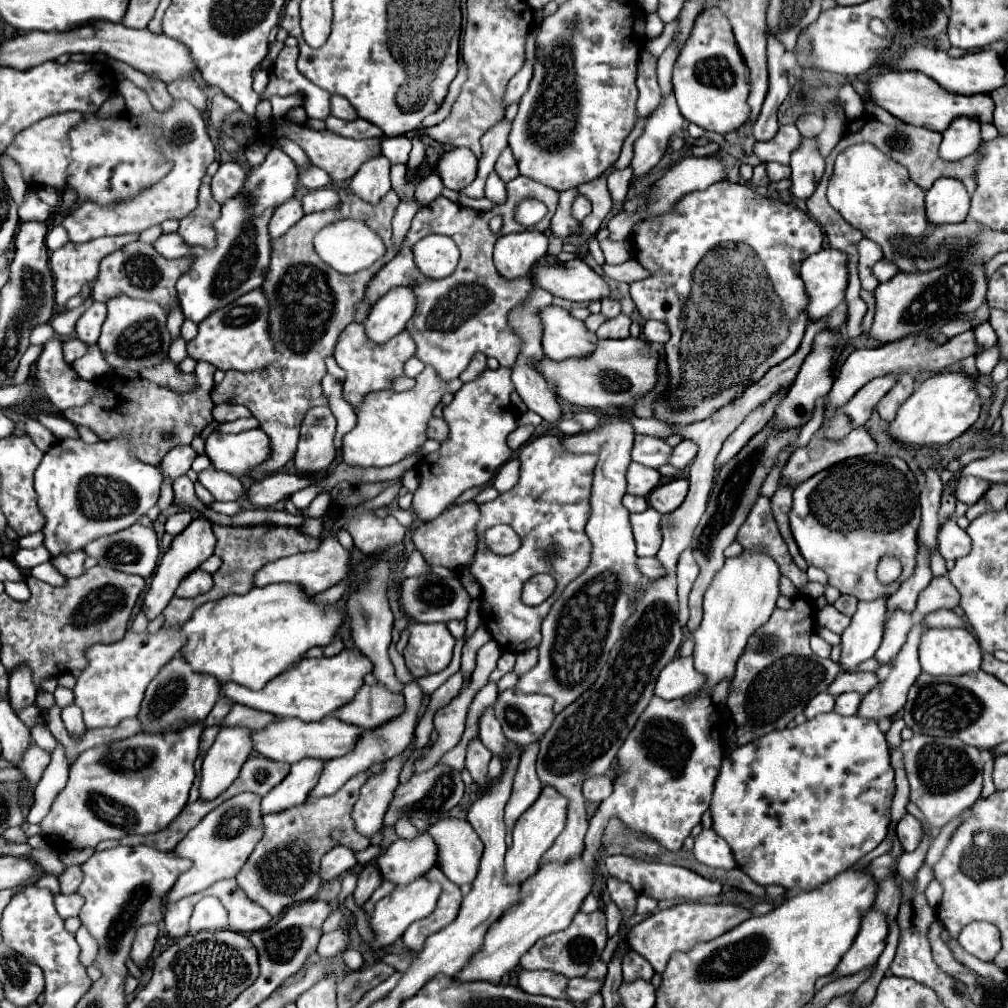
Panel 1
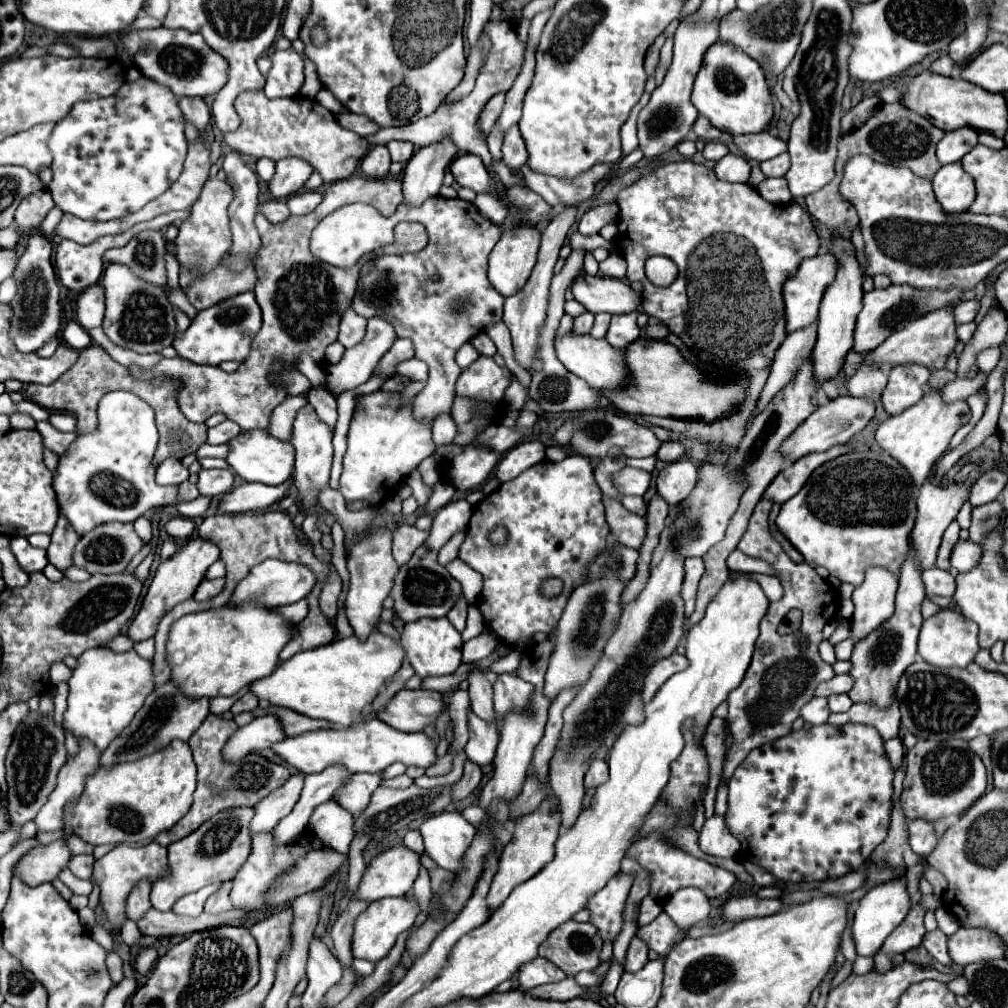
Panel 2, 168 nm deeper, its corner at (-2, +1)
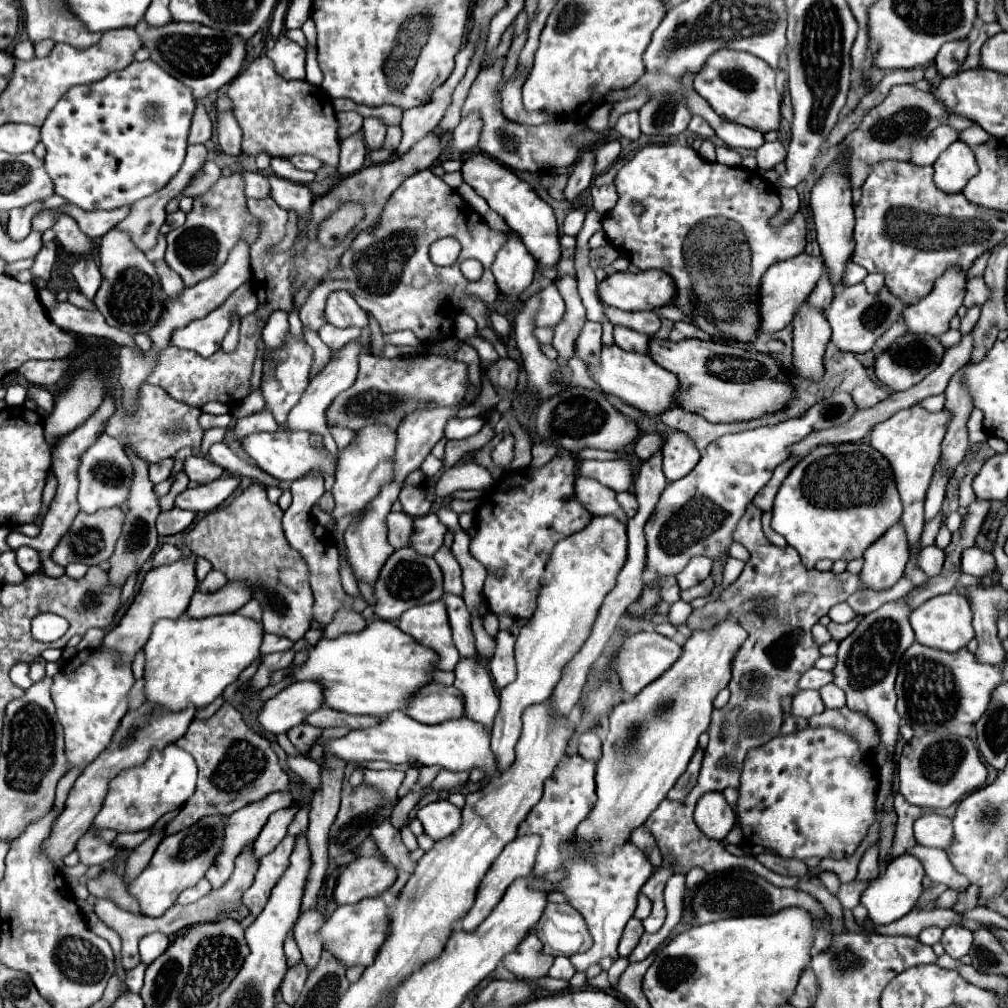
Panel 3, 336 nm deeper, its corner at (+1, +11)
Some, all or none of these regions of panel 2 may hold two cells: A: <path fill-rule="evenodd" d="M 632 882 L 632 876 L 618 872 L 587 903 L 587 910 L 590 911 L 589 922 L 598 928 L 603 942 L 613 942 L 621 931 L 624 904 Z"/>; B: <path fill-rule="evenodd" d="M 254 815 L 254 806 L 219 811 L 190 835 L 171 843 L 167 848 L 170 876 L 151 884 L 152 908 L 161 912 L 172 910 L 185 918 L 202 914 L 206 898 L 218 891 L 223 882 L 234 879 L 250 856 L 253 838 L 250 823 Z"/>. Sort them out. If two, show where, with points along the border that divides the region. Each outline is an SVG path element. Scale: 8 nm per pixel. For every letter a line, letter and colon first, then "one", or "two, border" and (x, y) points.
A: one
B: two, border (222, 882), (213, 882), (193, 892), (184, 894), (172, 906), (172, 909)

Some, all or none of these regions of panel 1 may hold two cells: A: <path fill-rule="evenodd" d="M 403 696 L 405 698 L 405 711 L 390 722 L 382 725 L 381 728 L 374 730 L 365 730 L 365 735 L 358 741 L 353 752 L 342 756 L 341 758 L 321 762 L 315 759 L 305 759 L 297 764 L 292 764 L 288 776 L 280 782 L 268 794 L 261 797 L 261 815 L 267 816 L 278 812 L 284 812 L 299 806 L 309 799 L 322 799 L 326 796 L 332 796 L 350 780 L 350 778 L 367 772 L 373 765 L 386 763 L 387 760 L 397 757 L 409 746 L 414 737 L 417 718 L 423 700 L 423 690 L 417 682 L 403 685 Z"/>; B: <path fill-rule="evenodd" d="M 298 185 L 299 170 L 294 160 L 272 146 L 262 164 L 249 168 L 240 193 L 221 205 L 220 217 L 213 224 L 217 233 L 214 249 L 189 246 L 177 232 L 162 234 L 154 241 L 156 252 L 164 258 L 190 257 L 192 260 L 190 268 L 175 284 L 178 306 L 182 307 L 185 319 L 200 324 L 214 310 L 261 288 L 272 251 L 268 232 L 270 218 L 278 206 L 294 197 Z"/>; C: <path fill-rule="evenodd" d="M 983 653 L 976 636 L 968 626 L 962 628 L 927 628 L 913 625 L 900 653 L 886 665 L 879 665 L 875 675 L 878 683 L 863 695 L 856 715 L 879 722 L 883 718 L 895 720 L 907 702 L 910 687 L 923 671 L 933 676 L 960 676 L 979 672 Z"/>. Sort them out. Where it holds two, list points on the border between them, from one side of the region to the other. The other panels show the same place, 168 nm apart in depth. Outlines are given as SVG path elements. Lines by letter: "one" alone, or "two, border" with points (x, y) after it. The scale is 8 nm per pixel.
A: two, border (325, 762), (316, 783), (306, 796), (308, 799)
B: one
C: two, border (925, 629), (919, 637), (916, 652), (918, 654), (919, 666), (923, 670)

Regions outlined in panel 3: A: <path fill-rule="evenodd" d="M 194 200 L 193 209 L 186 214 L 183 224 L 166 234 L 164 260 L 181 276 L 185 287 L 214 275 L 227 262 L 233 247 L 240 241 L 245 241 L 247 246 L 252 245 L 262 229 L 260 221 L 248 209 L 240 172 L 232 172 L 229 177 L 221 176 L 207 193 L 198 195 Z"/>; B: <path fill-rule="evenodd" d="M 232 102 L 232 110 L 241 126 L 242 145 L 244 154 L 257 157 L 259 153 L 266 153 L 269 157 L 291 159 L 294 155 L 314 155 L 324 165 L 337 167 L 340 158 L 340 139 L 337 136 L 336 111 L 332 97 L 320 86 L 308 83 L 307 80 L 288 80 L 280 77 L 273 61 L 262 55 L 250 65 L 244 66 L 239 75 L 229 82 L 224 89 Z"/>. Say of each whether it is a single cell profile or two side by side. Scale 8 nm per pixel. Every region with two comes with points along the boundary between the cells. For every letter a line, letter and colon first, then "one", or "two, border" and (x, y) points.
A: one
B: one

